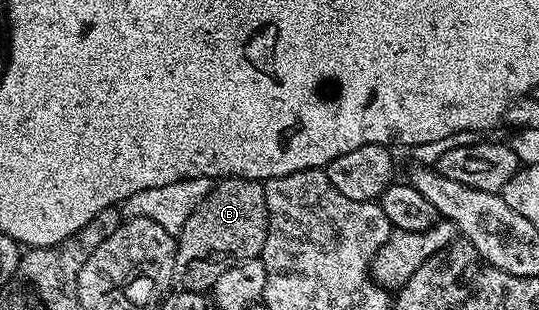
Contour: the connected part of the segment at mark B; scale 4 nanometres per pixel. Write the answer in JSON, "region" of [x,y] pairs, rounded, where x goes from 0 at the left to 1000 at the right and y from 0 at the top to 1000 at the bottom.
{"region":[[[445,571],[401,581],[328,758],[323,903],[330,929],[356,945],[390,935],[425,861],[486,819],[497,745],[499,668],[482,587]]]}

